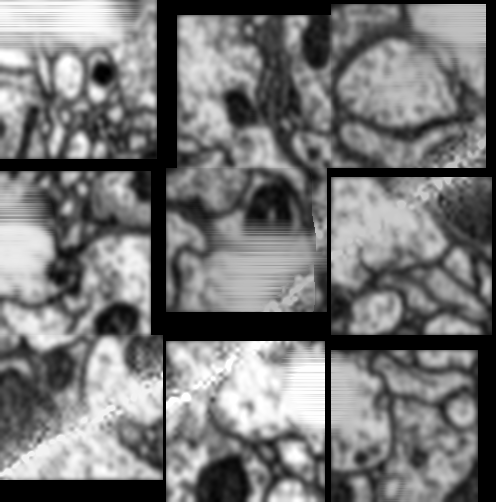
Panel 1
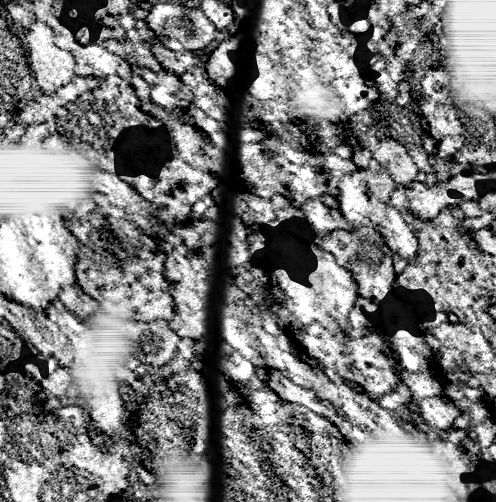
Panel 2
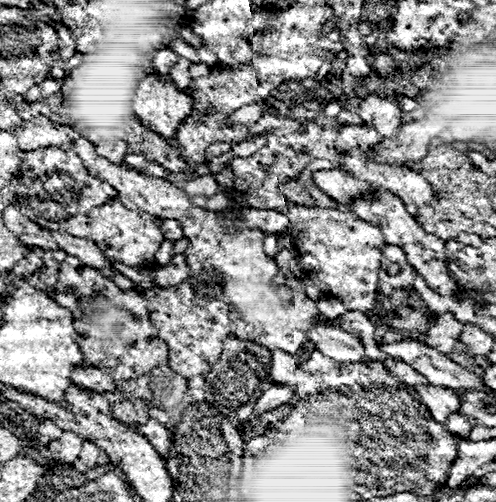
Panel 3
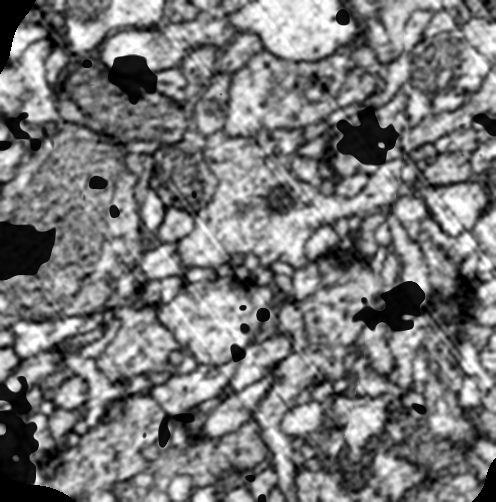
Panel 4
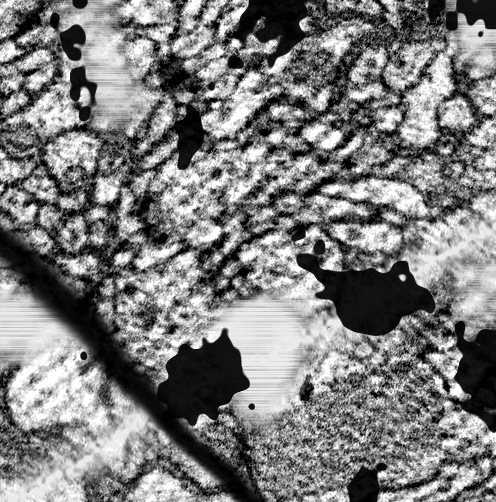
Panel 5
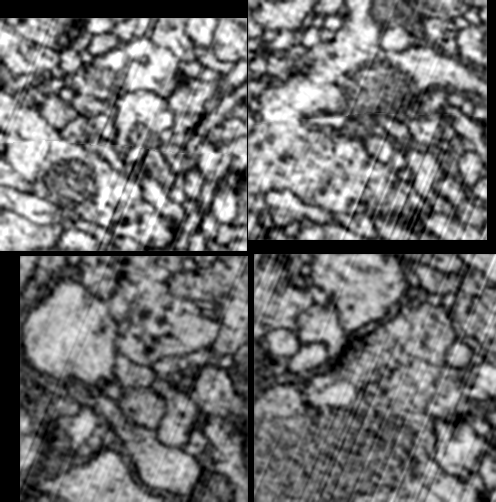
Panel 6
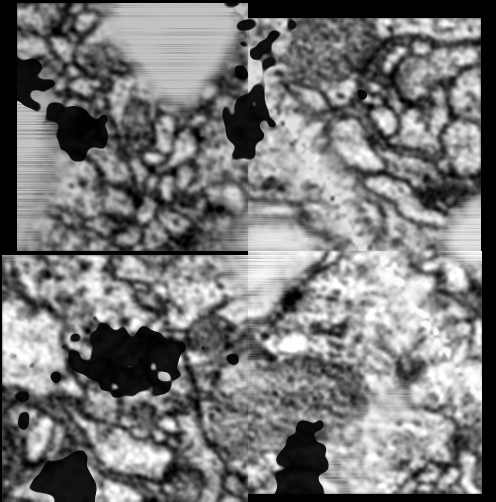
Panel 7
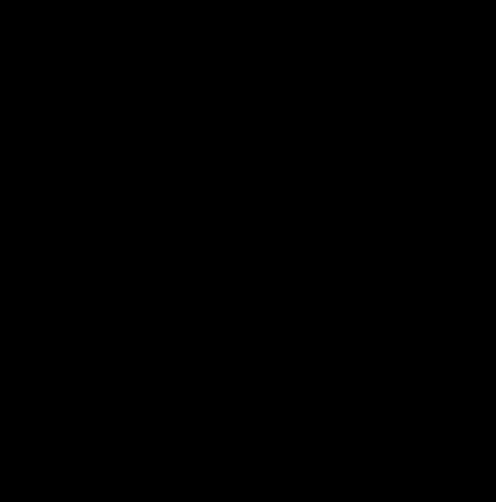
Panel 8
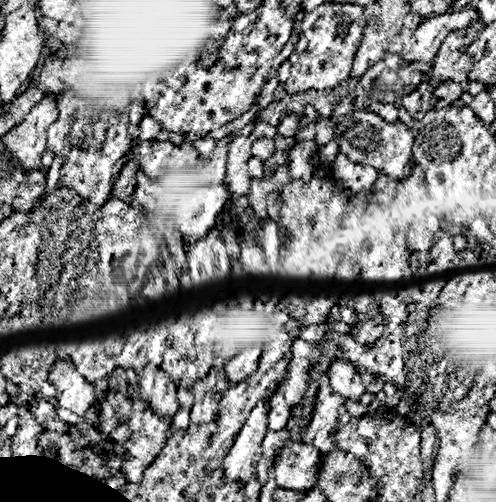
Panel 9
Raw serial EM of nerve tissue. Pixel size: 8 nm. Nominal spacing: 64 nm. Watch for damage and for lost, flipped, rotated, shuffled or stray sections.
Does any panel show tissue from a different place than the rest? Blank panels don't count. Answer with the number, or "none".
1

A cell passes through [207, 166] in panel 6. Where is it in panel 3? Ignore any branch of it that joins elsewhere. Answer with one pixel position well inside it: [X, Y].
[280, 45]

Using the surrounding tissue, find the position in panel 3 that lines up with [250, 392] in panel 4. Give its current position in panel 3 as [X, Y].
[387, 188]

